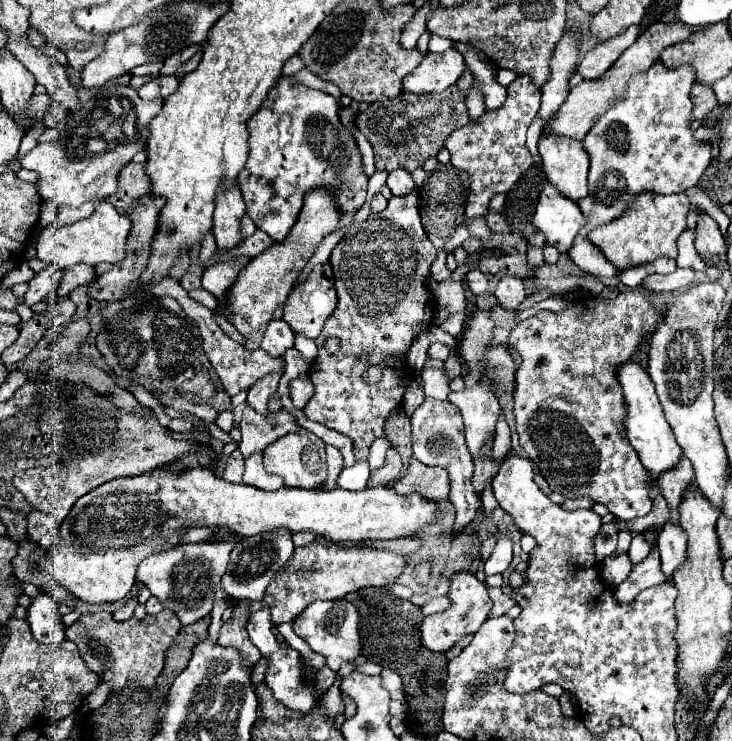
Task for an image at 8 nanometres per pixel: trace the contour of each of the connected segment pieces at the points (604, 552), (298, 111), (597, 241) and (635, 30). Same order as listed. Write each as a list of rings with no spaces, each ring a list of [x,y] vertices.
[[[614,522],[604,524],[602,530],[598,532],[598,536],[594,538],[594,552],[596,552],[598,562],[608,558],[616,550],[616,540],[618,540],[618,532],[616,532]]]
[[[282,76],[276,86],[268,92],[260,110],[248,120],[250,130],[250,154],[244,170],[238,176],[238,188],[242,192],[246,214],[254,220],[254,224],[272,236],[274,242],[286,238],[290,228],[294,226],[298,212],[302,208],[304,194],[318,186],[334,188],[338,194],[338,202],[344,214],[356,212],[366,198],[368,176],[362,170],[362,156],[358,152],[358,144],[352,134],[342,126],[338,118],[338,102],[320,90],[312,90],[300,84],[294,76]]]
[[[652,192],[640,194],[634,198],[634,202],[628,206],[626,214],[622,214],[618,220],[610,222],[608,226],[600,226],[592,230],[586,238],[600,248],[600,252],[616,266],[638,266],[646,262],[654,262],[660,256],[676,260],[676,240],[686,230],[686,214],[688,214],[690,202],[686,194],[672,194],[672,196],[658,196]]]
[[[630,26],[628,30],[624,30],[622,34],[616,34],[612,38],[608,38],[606,42],[598,42],[580,62],[578,66],[578,72],[588,78],[588,80],[594,80],[594,78],[600,78],[616,60],[618,56],[634,44],[634,40],[638,38],[640,34],[640,28],[638,26]]]

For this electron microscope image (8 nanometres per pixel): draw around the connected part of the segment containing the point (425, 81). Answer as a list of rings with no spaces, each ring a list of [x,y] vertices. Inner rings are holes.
[[[446,50],[444,54],[428,52],[424,60],[402,80],[402,90],[412,94],[442,92],[464,72],[464,58],[458,50]]]

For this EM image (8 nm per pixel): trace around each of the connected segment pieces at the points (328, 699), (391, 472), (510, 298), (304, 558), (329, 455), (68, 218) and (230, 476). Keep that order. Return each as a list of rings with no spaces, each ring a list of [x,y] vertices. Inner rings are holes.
[[[336,674],[336,682],[328,688],[328,694],[324,696],[324,710],[330,716],[336,716],[338,712],[344,710],[344,704],[340,698],[340,674]]]
[[[390,448],[388,454],[386,454],[384,466],[372,472],[372,476],[370,476],[370,480],[368,480],[368,486],[374,488],[374,486],[388,484],[388,482],[396,480],[396,476],[400,474],[400,470],[402,470],[402,458],[400,458],[400,454],[398,454],[394,448]]]
[[[506,276],[500,280],[494,296],[498,298],[498,304],[508,310],[508,312],[514,312],[522,306],[522,302],[526,300],[526,292],[524,292],[524,284],[520,278],[514,278],[514,276]]]
[[[312,542],[308,546],[300,546],[294,550],[294,556],[286,566],[278,570],[274,580],[266,588],[264,602],[272,610],[272,618],[276,624],[294,620],[308,604],[316,600],[338,600],[350,592],[356,592],[366,586],[386,586],[394,584],[398,576],[404,572],[408,564],[408,556],[392,550],[378,548],[344,548],[334,544]]]
[[[326,446],[326,464],[328,464],[328,476],[324,482],[324,488],[336,488],[336,478],[342,470],[342,454],[334,446]]]
[[[86,202],[86,204],[80,206],[80,208],[62,206],[56,224],[70,224],[70,222],[78,222],[78,220],[82,220],[82,218],[88,218],[88,216],[94,212],[94,208],[96,208],[94,202]]]
[[[236,448],[228,458],[226,458],[226,468],[222,472],[222,478],[234,484],[242,482],[242,472],[244,472],[244,458],[242,452]]]

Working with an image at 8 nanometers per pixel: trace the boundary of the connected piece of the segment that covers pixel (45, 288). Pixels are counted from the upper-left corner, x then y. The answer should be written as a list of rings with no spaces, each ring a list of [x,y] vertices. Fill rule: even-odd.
[[[46,266],[42,272],[38,272],[30,282],[28,282],[28,290],[26,290],[26,304],[34,306],[36,302],[44,300],[60,282],[64,270],[58,266]]]

